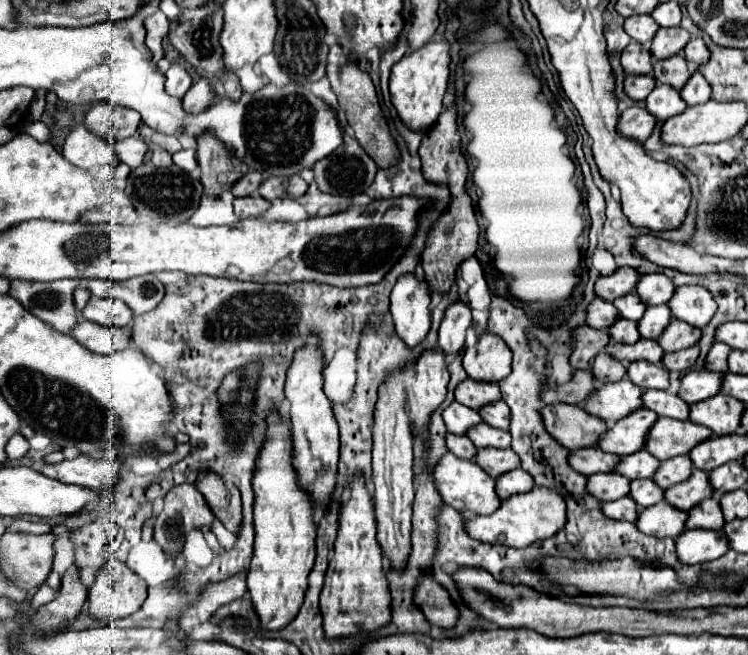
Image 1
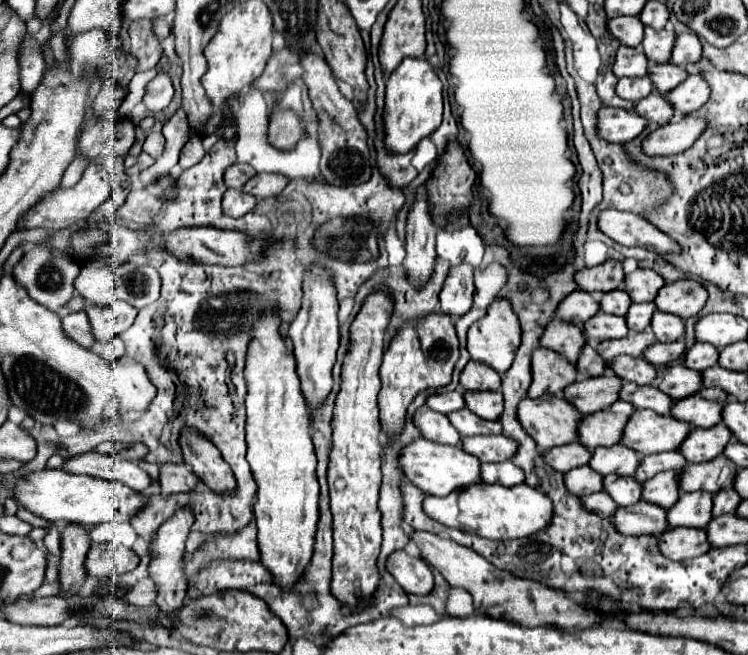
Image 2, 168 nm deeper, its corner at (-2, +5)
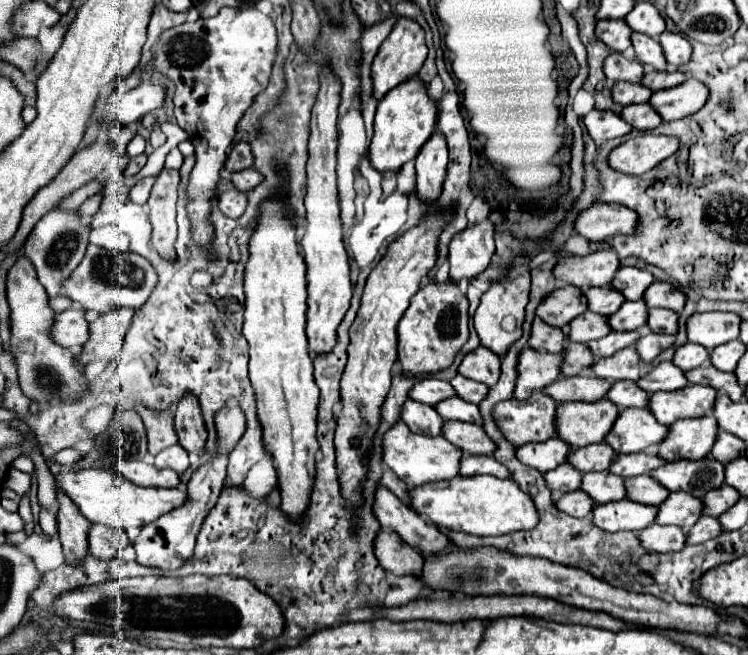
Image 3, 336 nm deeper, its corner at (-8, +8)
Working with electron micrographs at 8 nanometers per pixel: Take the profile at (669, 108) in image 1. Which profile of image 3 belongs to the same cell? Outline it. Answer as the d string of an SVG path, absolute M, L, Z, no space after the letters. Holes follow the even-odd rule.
M637 103L637 105L627 105L621 111L621 117L629 121L635 129L639 131L651 131L663 123L661 115L651 107L651 103Z

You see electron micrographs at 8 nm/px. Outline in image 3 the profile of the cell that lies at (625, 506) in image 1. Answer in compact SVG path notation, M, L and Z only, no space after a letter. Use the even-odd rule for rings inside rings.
M579 489L579 491L573 491L573 493L565 493L557 501L557 507L571 517L587 517L587 515L591 515L595 503L593 503L593 499L589 499L589 495L585 495Z

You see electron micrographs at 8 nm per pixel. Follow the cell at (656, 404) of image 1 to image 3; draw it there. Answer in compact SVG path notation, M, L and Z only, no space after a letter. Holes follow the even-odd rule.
M615 381L607 393L607 399L619 405L619 409L627 407L647 407L649 393L641 391L635 381Z

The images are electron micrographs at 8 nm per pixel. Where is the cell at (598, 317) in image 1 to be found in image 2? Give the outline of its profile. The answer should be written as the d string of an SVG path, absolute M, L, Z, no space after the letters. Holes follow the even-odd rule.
M573 290L571 294L567 294L561 300L559 308L555 310L555 316L579 326L581 322L595 316L597 312L599 312L599 302L595 298L591 298L591 294L587 294L583 290Z

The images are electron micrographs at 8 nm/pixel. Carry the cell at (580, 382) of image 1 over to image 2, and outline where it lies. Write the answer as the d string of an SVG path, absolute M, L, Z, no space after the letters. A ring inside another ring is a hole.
M537 348L531 356L531 386L527 390L529 398L539 398L543 394L559 394L565 386L577 380L575 366L567 362L561 354L547 348Z

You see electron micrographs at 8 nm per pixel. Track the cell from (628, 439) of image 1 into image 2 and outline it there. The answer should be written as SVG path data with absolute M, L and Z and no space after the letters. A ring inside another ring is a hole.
M617 400L607 410L583 416L577 426L579 442L589 450L595 450L597 446L619 444L623 438L623 426L627 424L627 418L633 414L633 410L635 408L631 404Z

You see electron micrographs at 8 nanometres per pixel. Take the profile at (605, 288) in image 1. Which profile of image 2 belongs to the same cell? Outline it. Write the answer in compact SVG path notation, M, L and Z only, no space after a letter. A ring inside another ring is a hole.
M605 260L599 266L593 268L581 268L575 272L575 284L577 288L589 292L597 300L601 298L599 294L611 292L623 284L623 266L619 260Z

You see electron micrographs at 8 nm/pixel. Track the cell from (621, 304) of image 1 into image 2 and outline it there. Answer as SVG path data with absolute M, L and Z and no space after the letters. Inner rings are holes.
M617 288L617 290L611 290L611 292L603 294L603 298L599 302L601 312L615 314L615 316L627 314L629 306L631 306L631 298L627 298L627 292L623 288Z

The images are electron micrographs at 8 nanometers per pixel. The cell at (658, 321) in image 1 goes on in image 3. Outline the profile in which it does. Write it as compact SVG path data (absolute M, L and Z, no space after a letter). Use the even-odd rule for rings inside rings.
M625 301L621 309L613 315L609 315L609 325L615 331L635 331L645 325L649 309L645 307L645 301Z

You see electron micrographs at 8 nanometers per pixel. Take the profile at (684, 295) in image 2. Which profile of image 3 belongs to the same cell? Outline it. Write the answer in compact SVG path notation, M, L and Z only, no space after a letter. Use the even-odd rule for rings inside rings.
M653 281L643 295L647 307L665 307L671 311L683 311L687 303L687 295L681 291L679 285L667 281Z

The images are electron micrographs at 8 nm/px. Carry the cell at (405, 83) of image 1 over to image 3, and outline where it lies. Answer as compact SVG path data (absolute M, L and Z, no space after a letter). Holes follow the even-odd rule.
M417 75L393 87L393 91L389 91L379 101L375 113L375 135L369 145L371 165L381 173L399 171L407 161L417 157L423 143L433 135L437 117L439 117L437 101L429 95L425 81L421 81Z

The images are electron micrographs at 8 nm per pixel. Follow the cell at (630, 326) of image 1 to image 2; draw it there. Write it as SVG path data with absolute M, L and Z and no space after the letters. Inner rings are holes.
M595 314L587 322L583 322L583 336L587 342L591 340L613 340L627 336L625 318L615 318L613 314Z

